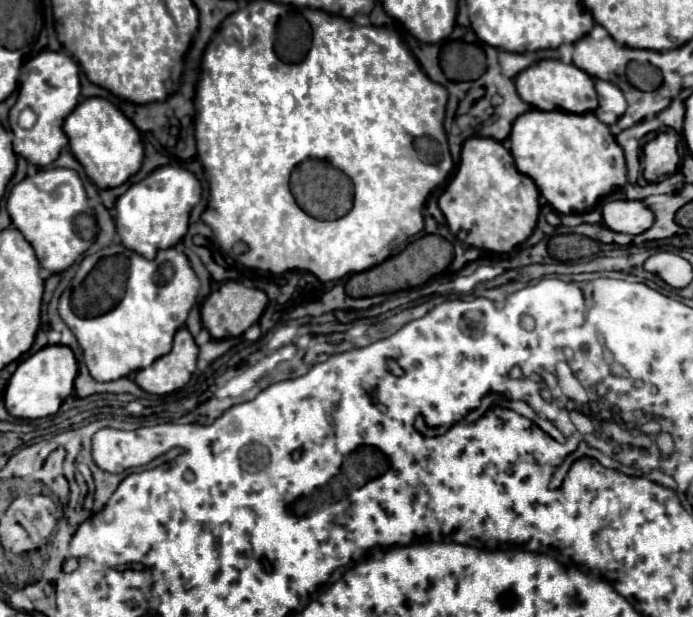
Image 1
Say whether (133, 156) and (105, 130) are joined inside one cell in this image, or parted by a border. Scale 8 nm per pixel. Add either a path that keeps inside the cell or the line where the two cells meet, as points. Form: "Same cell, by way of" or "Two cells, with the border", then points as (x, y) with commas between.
Same cell, by way of (119, 146)

